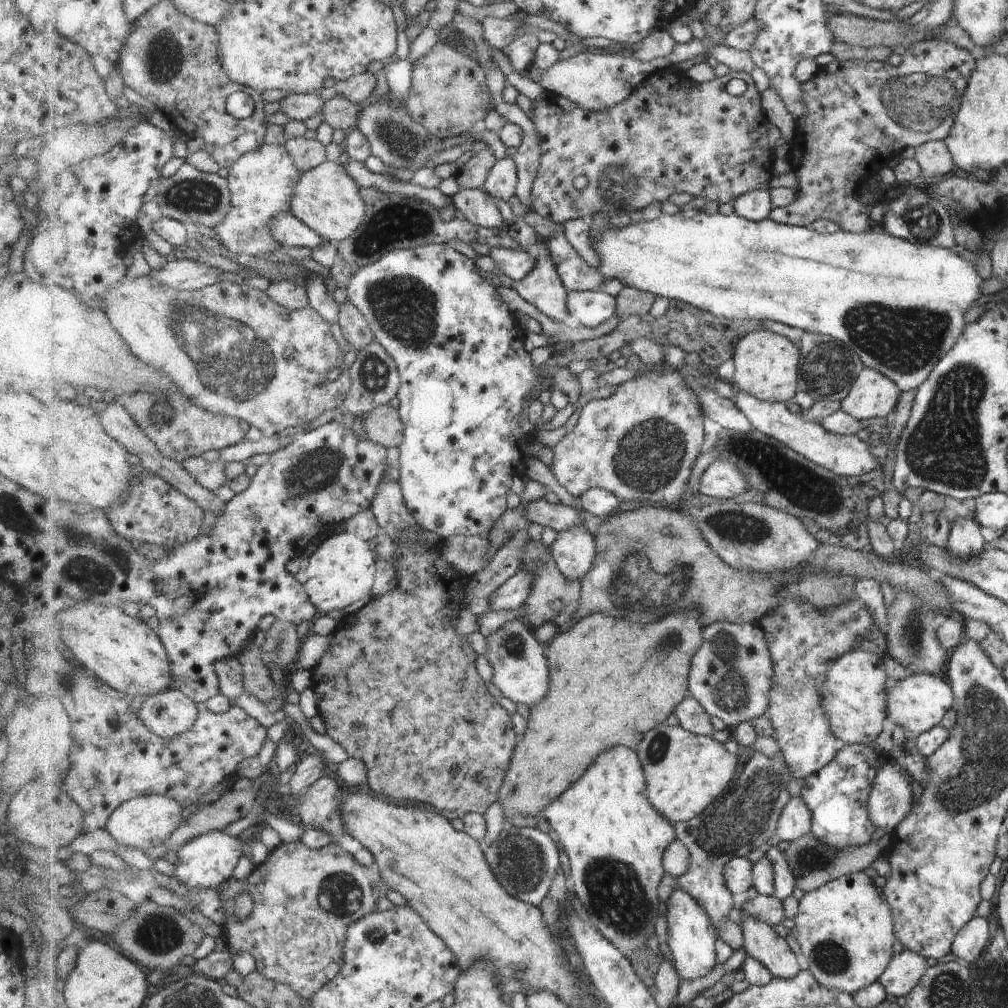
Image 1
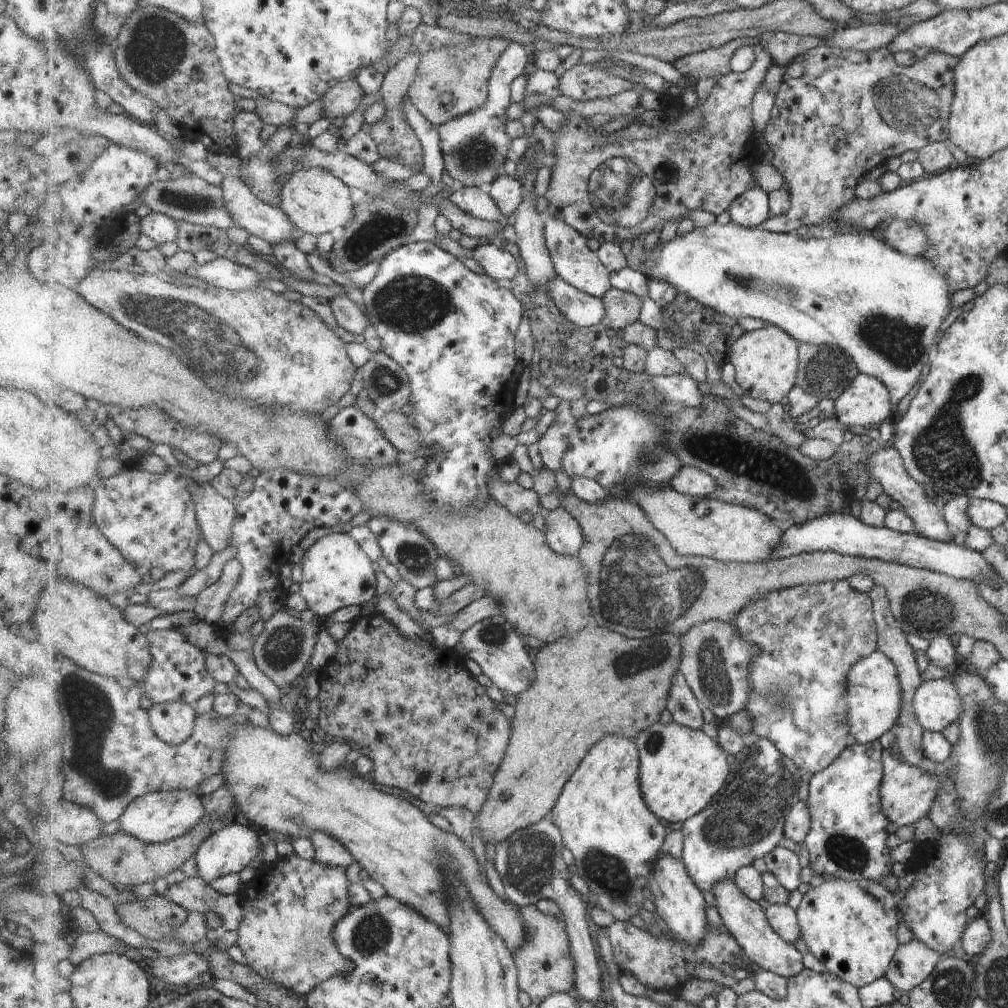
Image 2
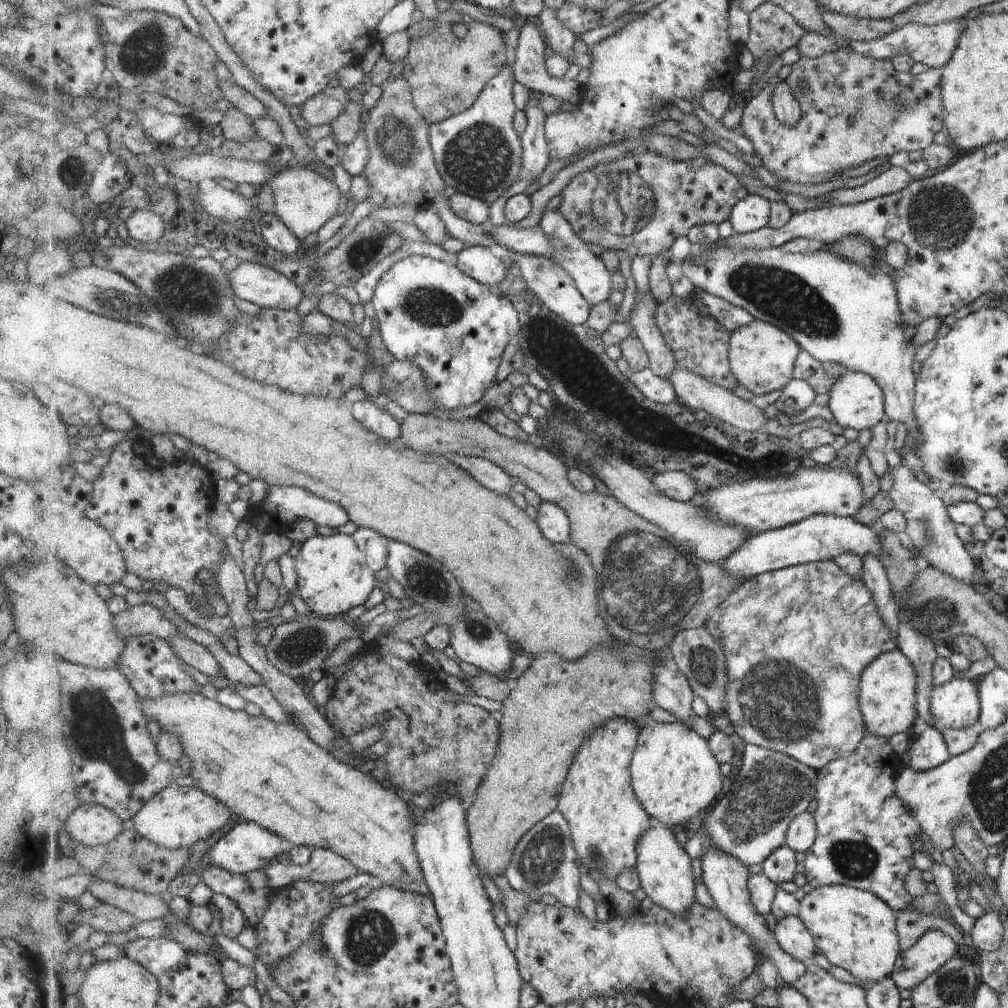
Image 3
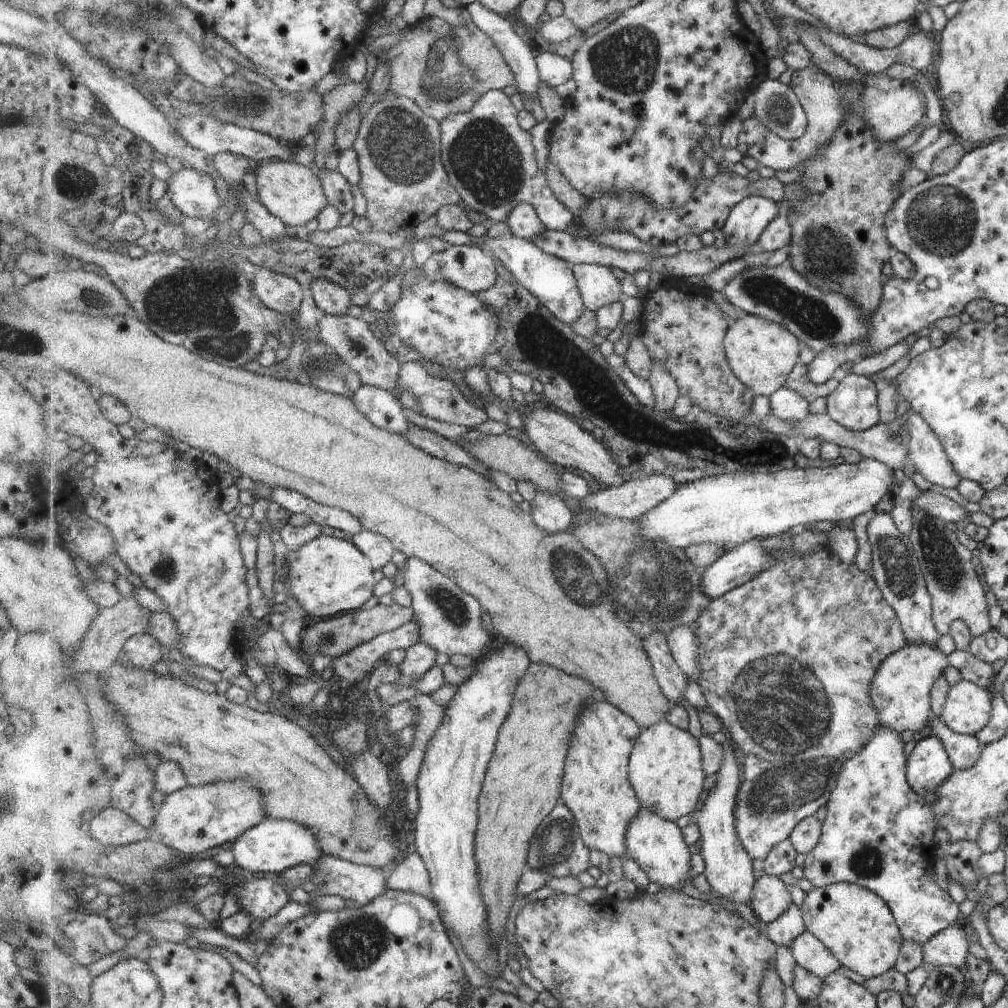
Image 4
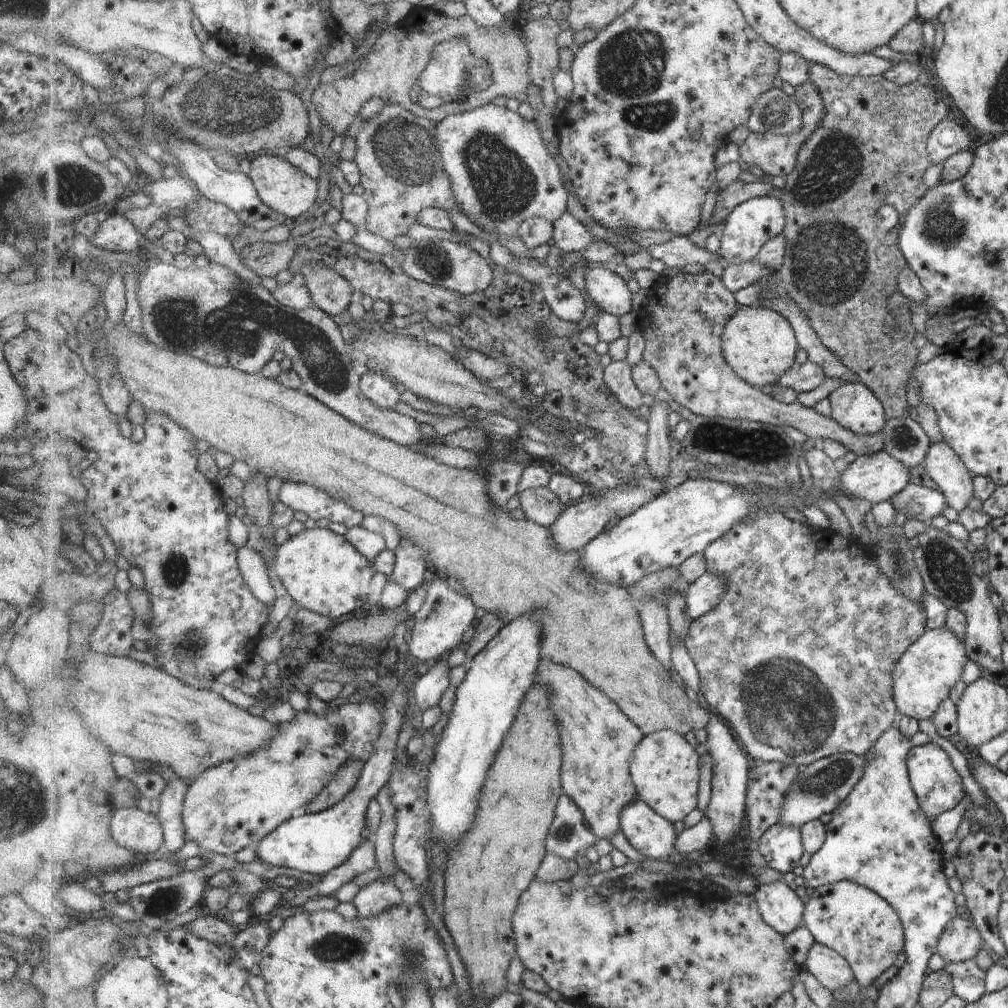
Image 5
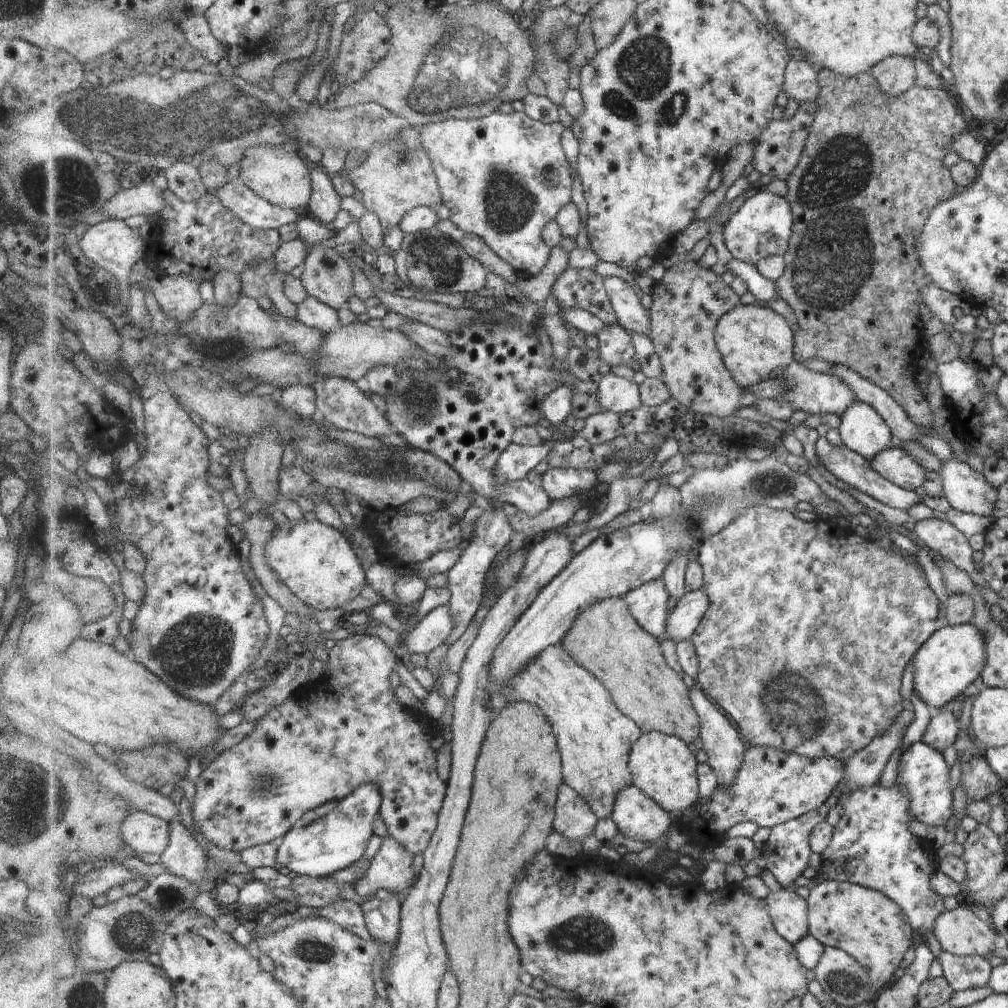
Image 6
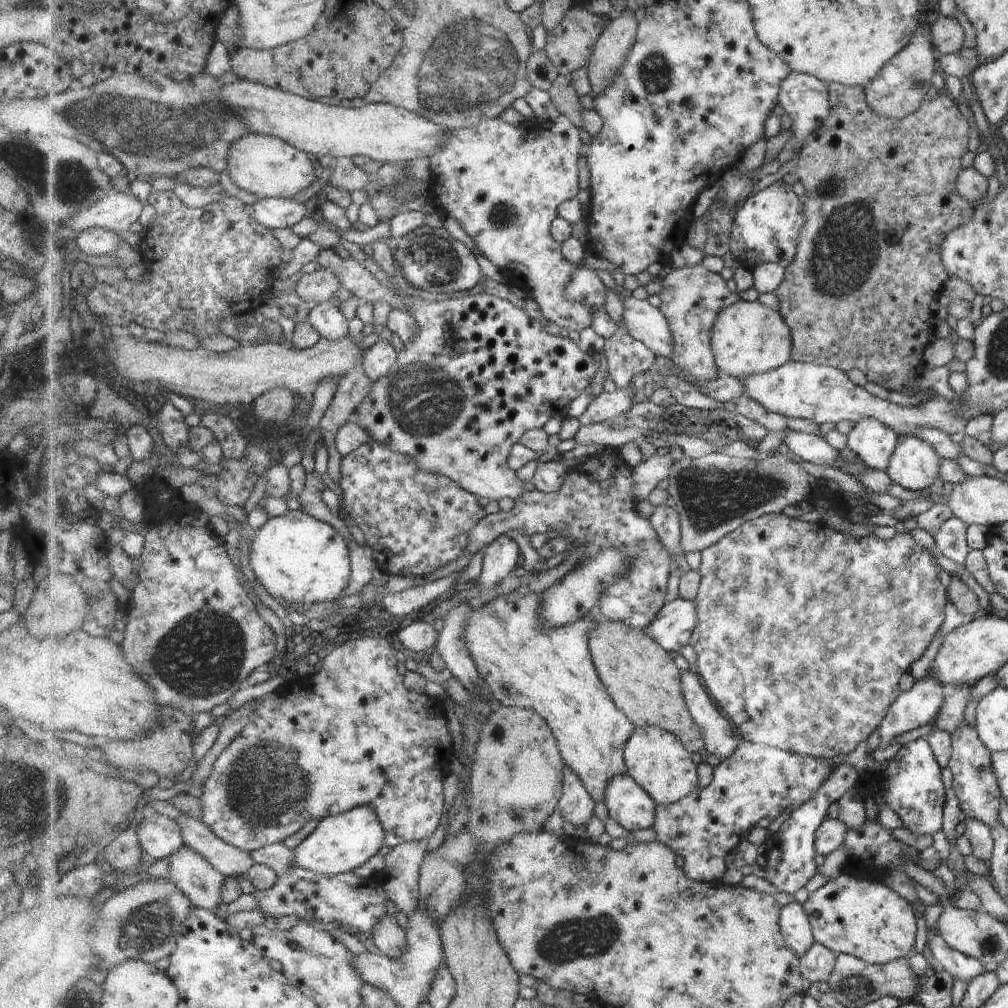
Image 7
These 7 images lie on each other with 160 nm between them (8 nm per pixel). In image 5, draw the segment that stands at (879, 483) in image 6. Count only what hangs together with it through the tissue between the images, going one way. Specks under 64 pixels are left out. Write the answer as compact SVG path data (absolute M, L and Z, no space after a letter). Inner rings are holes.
M907 483L899 493L888 498L889 504L894 511L903 514L906 519L928 521L942 514L943 508L947 506L943 495L936 489L928 489L922 485Z

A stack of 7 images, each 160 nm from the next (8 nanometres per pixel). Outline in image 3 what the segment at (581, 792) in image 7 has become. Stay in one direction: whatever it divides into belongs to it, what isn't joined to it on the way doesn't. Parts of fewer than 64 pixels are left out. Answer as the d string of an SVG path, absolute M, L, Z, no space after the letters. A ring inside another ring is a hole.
M559 810L549 814L542 822L538 823L524 838L521 838L517 849L513 852L513 860L505 870L505 877L513 890L526 895L532 902L537 902L545 894L551 894L557 902L565 904L571 910L579 910L579 894L581 888L581 874L584 872L582 865L577 864L580 856L575 850L572 830L567 818Z

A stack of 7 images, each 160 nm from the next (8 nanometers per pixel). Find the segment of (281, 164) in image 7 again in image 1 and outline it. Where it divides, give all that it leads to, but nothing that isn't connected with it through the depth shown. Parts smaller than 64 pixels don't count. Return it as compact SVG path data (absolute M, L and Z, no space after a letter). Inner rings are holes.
M327 160L317 168L302 173L290 212L324 239L336 243L348 239L361 226L366 204L358 182L351 178L347 169L339 163Z

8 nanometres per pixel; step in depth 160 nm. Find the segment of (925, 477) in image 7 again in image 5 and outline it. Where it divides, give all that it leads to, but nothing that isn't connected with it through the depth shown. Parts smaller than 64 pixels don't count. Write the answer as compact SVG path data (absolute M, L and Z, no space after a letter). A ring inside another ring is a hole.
M876 451L855 457L852 463L842 466L841 490L852 497L869 501L871 504L887 501L897 494L909 480L909 468L885 451Z

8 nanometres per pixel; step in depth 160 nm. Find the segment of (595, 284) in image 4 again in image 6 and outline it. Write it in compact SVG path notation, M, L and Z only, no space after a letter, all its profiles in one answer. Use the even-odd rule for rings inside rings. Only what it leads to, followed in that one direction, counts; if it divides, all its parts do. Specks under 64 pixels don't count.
M605 277L604 285L615 309L618 322L629 332L645 334L650 338L652 318L650 309L643 308L639 296L633 292L631 283L618 277Z

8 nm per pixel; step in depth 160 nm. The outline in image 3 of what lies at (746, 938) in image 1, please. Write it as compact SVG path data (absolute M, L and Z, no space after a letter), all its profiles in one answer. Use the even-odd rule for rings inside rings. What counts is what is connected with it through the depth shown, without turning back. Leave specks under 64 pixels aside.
M711 846L707 852L709 852L709 854L705 854L701 861L701 878L708 893L713 898L716 907L721 911L721 914L725 915L725 918L727 918L729 922L733 922L737 928L741 928L745 934L749 934L749 938L751 938L753 944L755 944L755 950L757 950L765 960L773 962L781 978L781 982L794 986L805 976L805 972L808 970L808 964L785 952L779 945L777 938L775 938L774 932L769 930L765 916L757 910L755 904L752 902L752 894L749 892L748 887L751 873L749 873L749 870L747 870L743 862L739 862L739 860L737 860L735 856L731 856L731 854L721 852L721 850L715 848L715 846Z

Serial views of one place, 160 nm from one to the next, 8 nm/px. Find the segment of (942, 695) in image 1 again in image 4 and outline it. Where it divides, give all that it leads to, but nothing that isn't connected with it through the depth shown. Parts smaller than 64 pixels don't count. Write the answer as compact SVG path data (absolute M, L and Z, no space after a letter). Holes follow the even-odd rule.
M961 679L948 687L940 719L951 732L974 736L986 725L991 709L989 690Z

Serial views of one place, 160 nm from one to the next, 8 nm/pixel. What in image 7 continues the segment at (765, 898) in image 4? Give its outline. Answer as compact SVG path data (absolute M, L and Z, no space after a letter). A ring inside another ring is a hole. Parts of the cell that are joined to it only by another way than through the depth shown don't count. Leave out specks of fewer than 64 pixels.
M797 901L781 908L781 932L788 945L801 958L816 943L808 914L803 905Z

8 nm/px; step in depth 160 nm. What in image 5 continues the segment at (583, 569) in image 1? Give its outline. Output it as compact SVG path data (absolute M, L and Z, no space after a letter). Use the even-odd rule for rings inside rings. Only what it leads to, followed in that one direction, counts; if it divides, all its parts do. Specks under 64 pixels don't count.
M548 486L522 490L517 496L527 520L545 528L553 525L568 507Z

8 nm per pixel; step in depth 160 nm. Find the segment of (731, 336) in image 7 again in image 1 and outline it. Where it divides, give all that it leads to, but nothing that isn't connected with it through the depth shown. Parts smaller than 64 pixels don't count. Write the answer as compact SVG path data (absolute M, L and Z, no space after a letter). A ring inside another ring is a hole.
M763 329L741 339L735 352L735 373L731 384L739 390L748 392L762 401L786 404L799 392L799 384L802 381L802 354L800 347L789 338Z

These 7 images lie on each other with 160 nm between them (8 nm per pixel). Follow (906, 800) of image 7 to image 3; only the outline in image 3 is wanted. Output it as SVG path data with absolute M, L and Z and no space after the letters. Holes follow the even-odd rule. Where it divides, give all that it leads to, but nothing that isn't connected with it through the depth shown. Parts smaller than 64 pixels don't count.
M931 726L911 738L907 748L909 767L917 771L931 770L950 758L941 734Z

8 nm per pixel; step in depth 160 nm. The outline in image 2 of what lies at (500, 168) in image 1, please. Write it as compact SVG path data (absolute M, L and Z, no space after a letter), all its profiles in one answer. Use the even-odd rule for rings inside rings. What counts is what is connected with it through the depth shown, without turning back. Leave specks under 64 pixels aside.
M502 173L493 183L489 194L500 207L505 218L515 217L523 200L524 186L520 179L504 176Z

